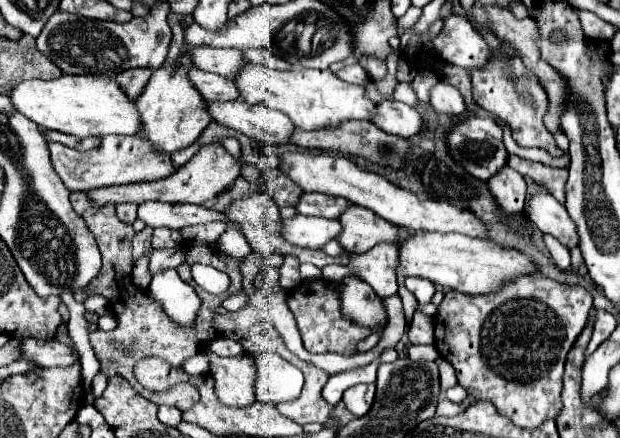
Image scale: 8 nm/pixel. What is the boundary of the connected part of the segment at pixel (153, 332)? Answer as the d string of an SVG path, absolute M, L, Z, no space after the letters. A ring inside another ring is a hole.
M71 193L71 205L73 209L85 219L89 231L95 235L95 241L99 247L101 255L103 255L103 269L99 273L99 277L85 289L95 289L95 293L107 297L113 305L113 313L119 321L119 327L112 331L91 331L89 341L93 347L95 357L101 363L101 373L107 377L113 375L123 375L131 381L131 385L139 385L139 382L133 374L135 363L143 357L161 357L163 361L167 361L173 367L181 367L181 363L189 357L193 357L197 353L197 345L199 343L207 343L213 341L213 333L201 333L201 329L213 329L213 317L217 317L217 307L221 307L221 303L231 297L233 293L241 291L241 281L243 281L243 273L241 273L241 259L237 257L229 257L229 255L221 255L215 249L209 249L207 243L203 241L195 241L187 247L187 255L185 255L185 263L179 265L179 275L183 281L187 281L191 287L195 287L197 295L201 297L201 309L197 315L197 325L193 329L183 329L179 325L175 325L161 307L157 307L157 303L149 301L147 293L141 291L139 287L135 287L131 283L132 274L132 239L135 235L133 227L121 223L115 215L115 205L103 205L103 207L95 207L89 197L85 193ZM193 263L209 263L221 271L225 271L231 277L231 287L221 293L221 295L211 295L207 291L203 291L199 285L195 285L193 275L191 275L191 265ZM123 349L129 349L129 355L123 355Z

